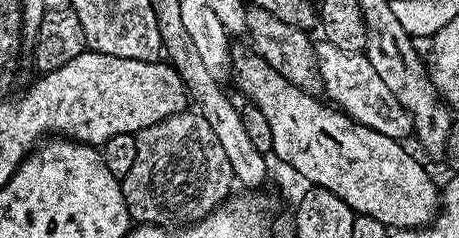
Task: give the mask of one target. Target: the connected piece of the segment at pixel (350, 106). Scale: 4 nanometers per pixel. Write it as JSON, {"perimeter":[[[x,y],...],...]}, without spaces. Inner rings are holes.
{"perimeter":[[[322,42],[316,48],[316,68],[320,73],[320,84],[326,87],[325,95],[354,123],[368,126],[399,142],[405,141],[405,136],[409,137],[413,133],[413,118],[410,117],[410,111],[399,104],[395,95],[388,92],[383,79],[373,70],[365,54],[345,52]]]}

